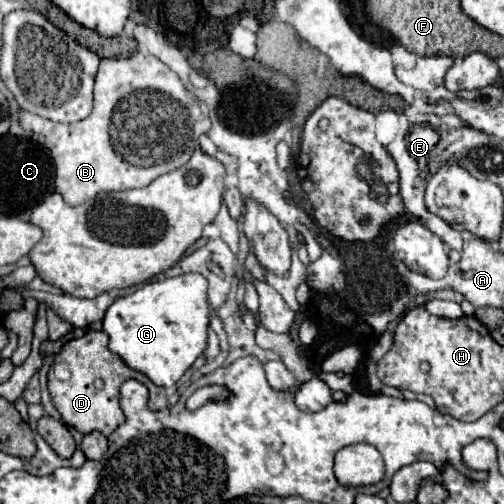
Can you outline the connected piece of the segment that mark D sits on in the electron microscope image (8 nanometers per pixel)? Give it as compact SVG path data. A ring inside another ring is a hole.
M90 330L82 338L68 342L64 346L64 350L58 354L58 358L68 364L70 380L62 382L62 380L54 378L52 372L48 374L48 388L52 394L52 402L54 402L56 410L60 412L62 420L82 434L90 434L92 430L98 430L104 436L110 436L124 422L124 414L120 410L120 386L130 378L142 382L150 390L150 400L148 400L150 410L164 410L166 408L164 388L152 384L144 374L130 370L118 354L112 354L108 350L108 336L104 332ZM96 378L102 380L102 388L94 386Z

